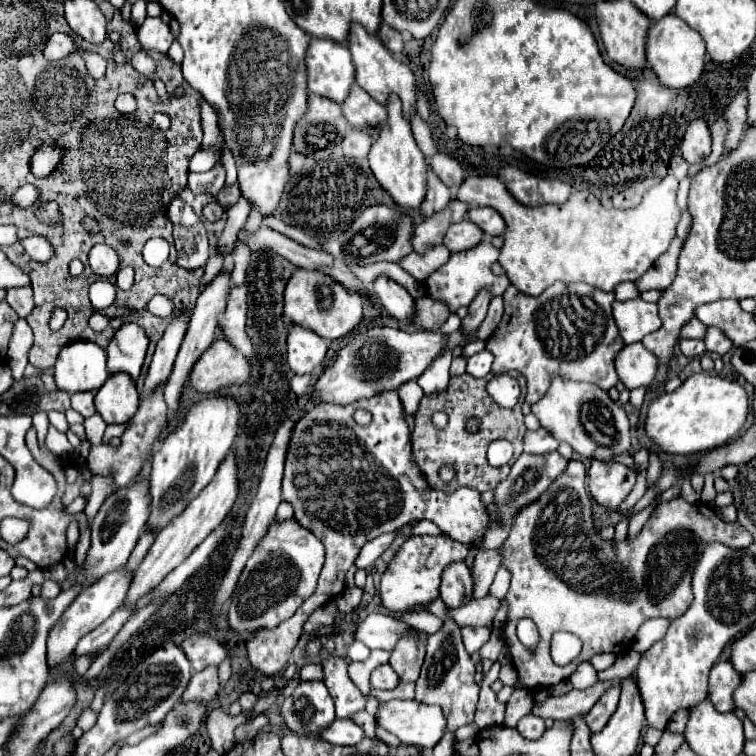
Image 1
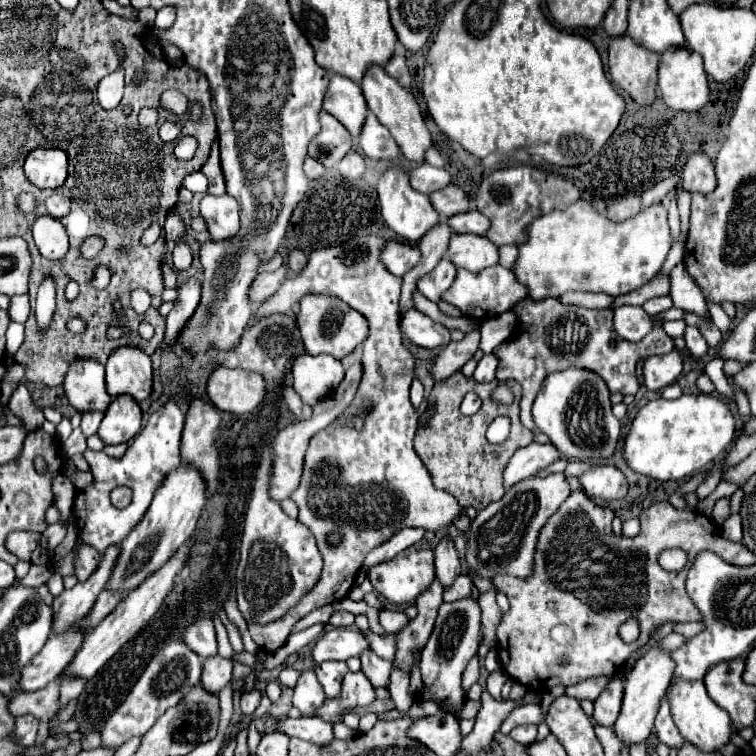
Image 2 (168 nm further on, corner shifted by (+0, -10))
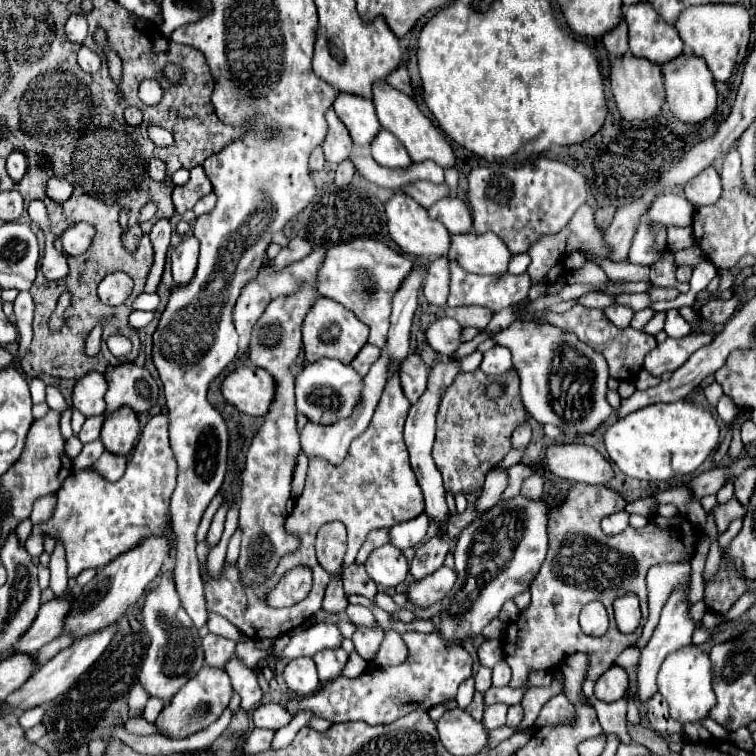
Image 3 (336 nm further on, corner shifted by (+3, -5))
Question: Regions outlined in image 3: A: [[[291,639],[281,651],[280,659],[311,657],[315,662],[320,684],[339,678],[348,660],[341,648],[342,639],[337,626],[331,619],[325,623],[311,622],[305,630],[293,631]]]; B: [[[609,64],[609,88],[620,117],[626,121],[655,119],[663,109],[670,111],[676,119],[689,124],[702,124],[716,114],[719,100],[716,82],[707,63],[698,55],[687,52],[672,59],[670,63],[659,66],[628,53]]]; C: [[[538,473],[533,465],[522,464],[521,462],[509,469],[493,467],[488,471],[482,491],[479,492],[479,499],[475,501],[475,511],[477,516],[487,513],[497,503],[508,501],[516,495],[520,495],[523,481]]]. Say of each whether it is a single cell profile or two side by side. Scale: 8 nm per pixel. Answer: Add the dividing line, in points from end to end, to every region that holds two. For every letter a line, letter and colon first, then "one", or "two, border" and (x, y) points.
A: two, border (339, 646), (321, 649), (312, 658)
B: two, border (662, 66), (663, 87), (665, 108)
C: two, border (506, 470), (507, 484), (502, 492), (502, 499)

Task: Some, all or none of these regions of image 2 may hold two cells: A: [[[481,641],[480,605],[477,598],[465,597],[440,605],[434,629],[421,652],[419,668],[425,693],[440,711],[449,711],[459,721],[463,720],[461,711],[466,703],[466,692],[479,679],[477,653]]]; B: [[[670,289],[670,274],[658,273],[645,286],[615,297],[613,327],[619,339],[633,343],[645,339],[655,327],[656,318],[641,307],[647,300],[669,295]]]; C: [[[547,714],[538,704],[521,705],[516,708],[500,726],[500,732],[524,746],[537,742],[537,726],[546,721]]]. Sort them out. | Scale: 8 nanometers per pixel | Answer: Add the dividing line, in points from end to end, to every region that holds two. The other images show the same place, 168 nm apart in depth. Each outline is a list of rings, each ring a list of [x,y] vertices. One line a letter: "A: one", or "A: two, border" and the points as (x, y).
A: two, border (476, 655), (466, 664), (461, 675), (461, 684), (466, 691)
B: two, border (613, 307), (622, 304), (638, 305), (640, 307)
C: two, border (536, 727), (532, 724), (518, 725), (509, 733)

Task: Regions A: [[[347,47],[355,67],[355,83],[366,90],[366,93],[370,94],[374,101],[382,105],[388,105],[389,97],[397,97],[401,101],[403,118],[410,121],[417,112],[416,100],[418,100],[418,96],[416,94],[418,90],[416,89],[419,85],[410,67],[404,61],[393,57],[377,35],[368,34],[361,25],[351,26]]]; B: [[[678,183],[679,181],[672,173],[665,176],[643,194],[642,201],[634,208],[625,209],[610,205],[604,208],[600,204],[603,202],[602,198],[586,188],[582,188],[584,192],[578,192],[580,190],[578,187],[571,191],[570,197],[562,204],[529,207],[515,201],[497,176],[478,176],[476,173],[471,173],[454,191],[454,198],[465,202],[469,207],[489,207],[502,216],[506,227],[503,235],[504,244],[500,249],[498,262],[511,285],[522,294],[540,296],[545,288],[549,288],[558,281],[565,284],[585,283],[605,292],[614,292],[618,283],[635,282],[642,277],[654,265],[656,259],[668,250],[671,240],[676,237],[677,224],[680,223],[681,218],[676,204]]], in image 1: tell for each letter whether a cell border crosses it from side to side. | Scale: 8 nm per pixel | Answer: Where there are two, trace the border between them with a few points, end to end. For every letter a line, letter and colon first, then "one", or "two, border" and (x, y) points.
A: one
B: one

